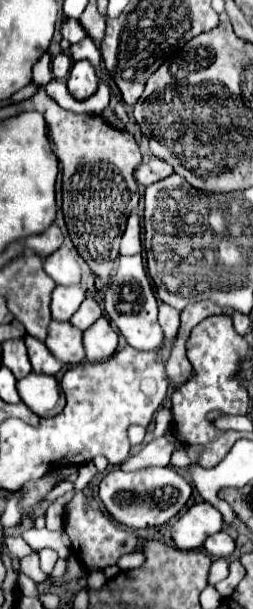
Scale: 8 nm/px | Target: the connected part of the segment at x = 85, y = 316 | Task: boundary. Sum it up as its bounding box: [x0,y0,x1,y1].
[71,296,103,330]

